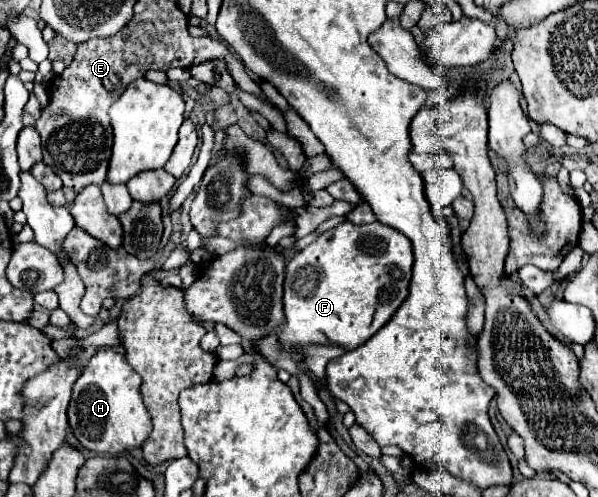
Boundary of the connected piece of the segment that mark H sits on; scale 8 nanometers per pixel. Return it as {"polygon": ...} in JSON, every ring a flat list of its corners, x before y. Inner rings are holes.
{"polygon":[[98,349,72,387,68,419,76,439,90,451,110,455,140,447,152,431,152,419,144,407,140,385,140,375,126,363,124,355,114,349]]}

